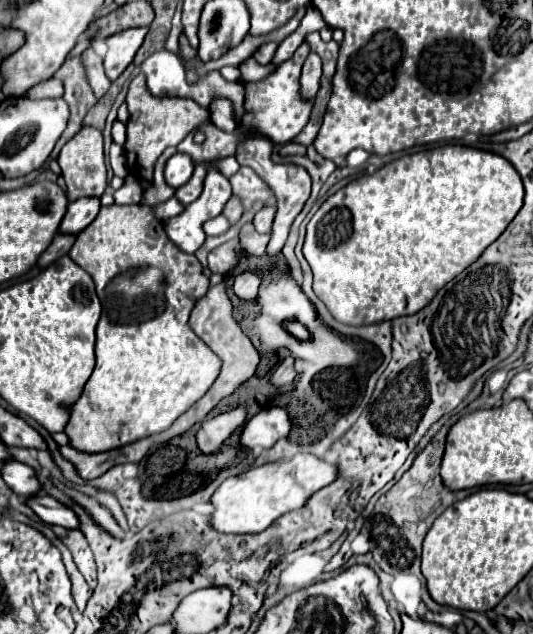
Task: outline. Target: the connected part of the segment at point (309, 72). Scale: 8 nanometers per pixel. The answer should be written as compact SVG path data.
M311 52L303 64L301 72L301 96L305 100L313 100L319 90L319 78L321 78L321 58Z

